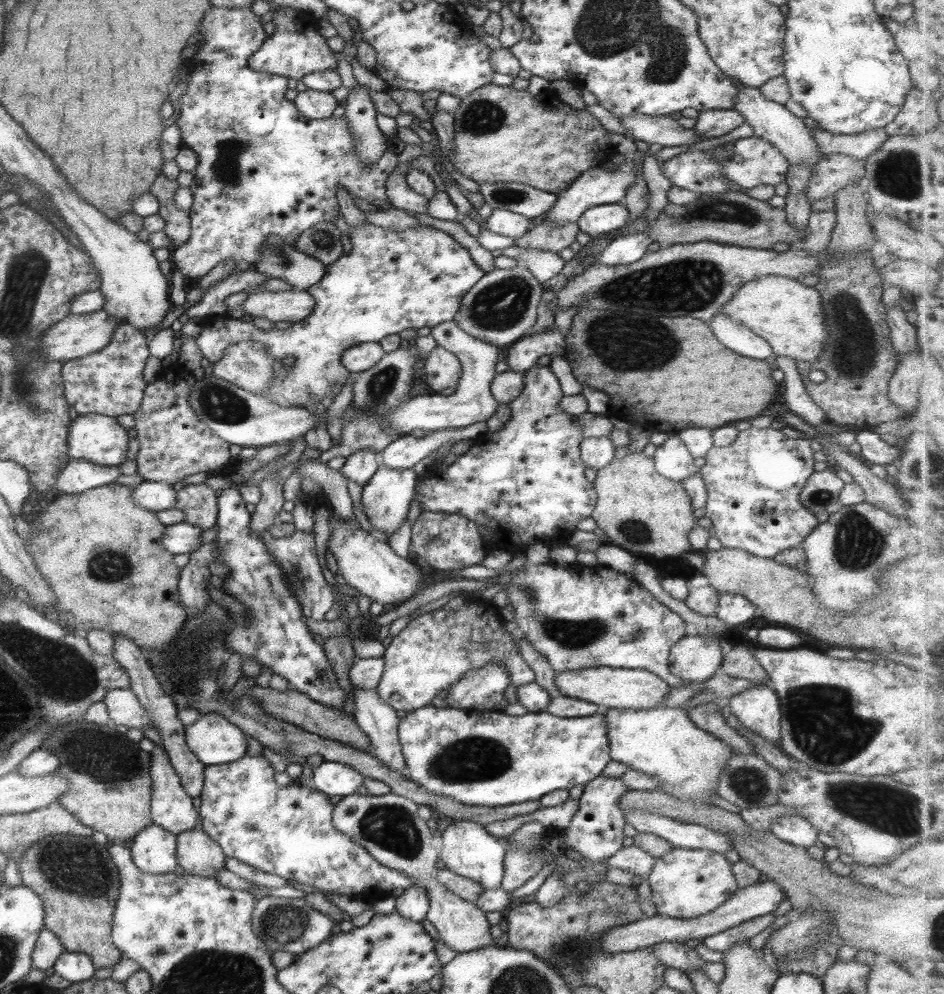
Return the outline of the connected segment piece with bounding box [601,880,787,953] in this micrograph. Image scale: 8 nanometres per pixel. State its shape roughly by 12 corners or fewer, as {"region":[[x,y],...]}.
{"region":[[769,880],[738,889],[692,919],[656,914],[616,926],[601,948],[647,949],[733,928],[773,912],[785,893]]}

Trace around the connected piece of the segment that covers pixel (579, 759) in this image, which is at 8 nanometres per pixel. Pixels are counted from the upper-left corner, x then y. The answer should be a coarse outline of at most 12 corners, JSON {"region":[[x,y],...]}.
{"region":[[429,704],[398,722],[419,788],[539,801],[610,761],[581,718]]}

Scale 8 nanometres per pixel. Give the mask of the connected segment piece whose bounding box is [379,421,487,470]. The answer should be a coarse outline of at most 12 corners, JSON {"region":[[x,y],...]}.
{"region":[[476,422],[465,428],[429,431],[424,437],[401,435],[379,454],[393,470],[418,469],[419,461],[449,440],[486,432]]}

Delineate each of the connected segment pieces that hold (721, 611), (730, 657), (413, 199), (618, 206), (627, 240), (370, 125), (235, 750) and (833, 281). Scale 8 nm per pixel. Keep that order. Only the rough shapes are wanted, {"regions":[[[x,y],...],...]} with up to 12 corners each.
{"regions":[[[718,593],[714,617],[728,628],[758,614],[735,593]],[[734,646],[722,655],[731,678],[766,682],[769,677],[750,651]],[[396,168],[387,177],[393,208],[426,214],[428,200],[413,192]],[[623,202],[590,206],[577,219],[590,238],[623,227]],[[645,232],[617,235],[595,256],[601,266],[633,264],[652,240]],[[364,85],[348,90],[346,123],[354,153],[370,165],[387,138],[375,124],[374,104]],[[208,712],[184,727],[187,749],[204,766],[246,754],[247,738]],[[862,181],[835,191],[816,270],[827,340],[805,388],[825,421],[898,423],[898,365]]]}

